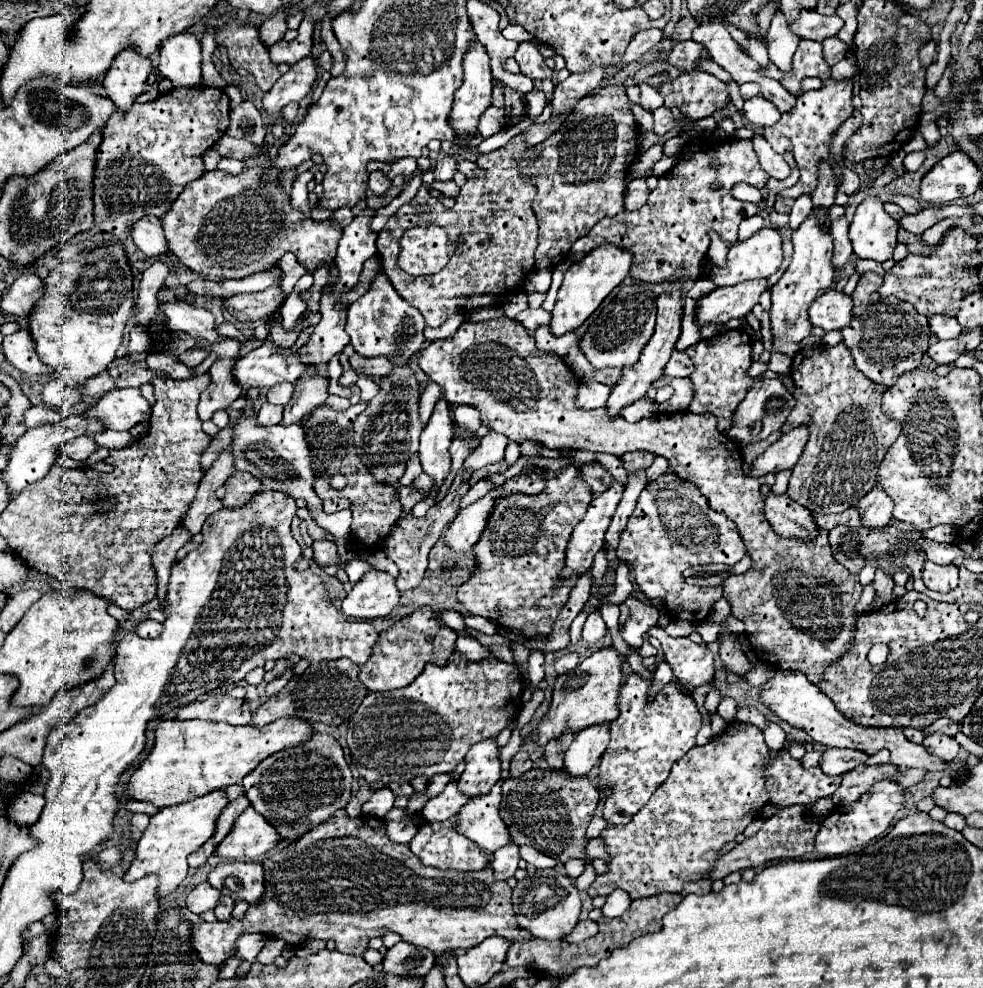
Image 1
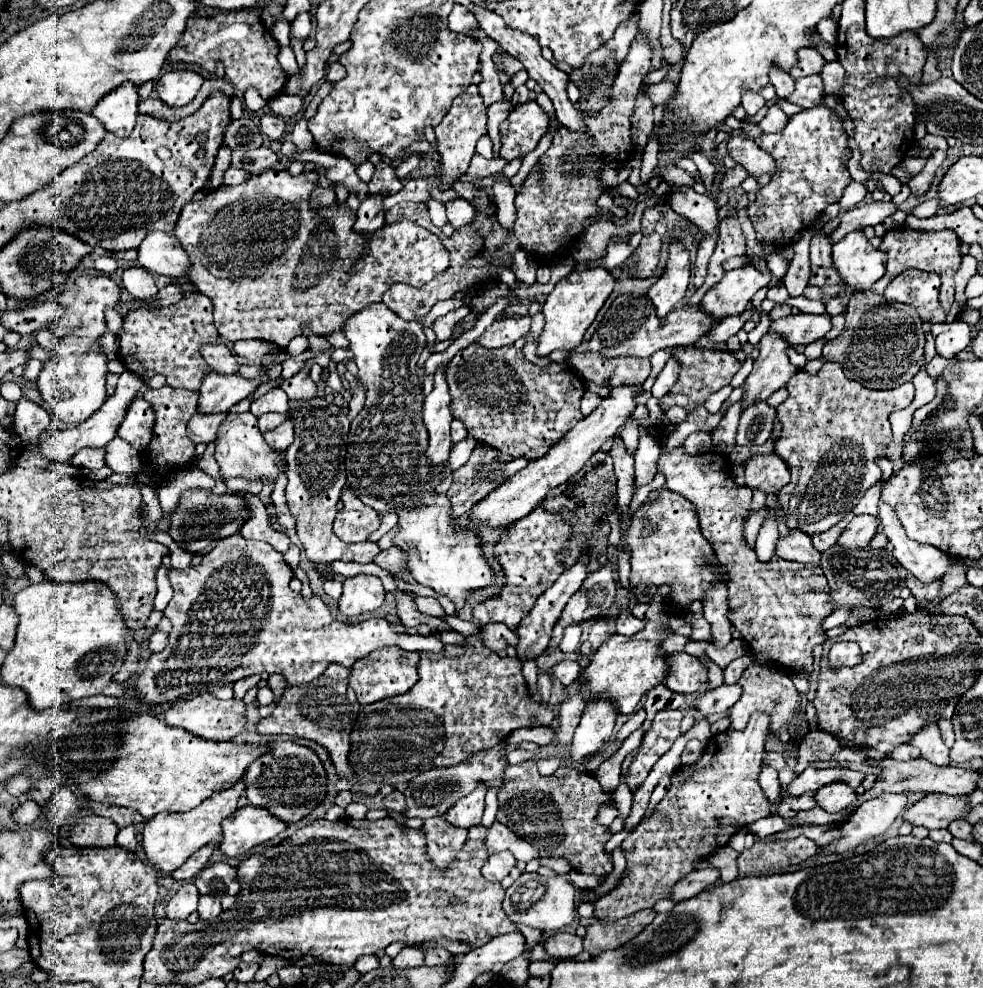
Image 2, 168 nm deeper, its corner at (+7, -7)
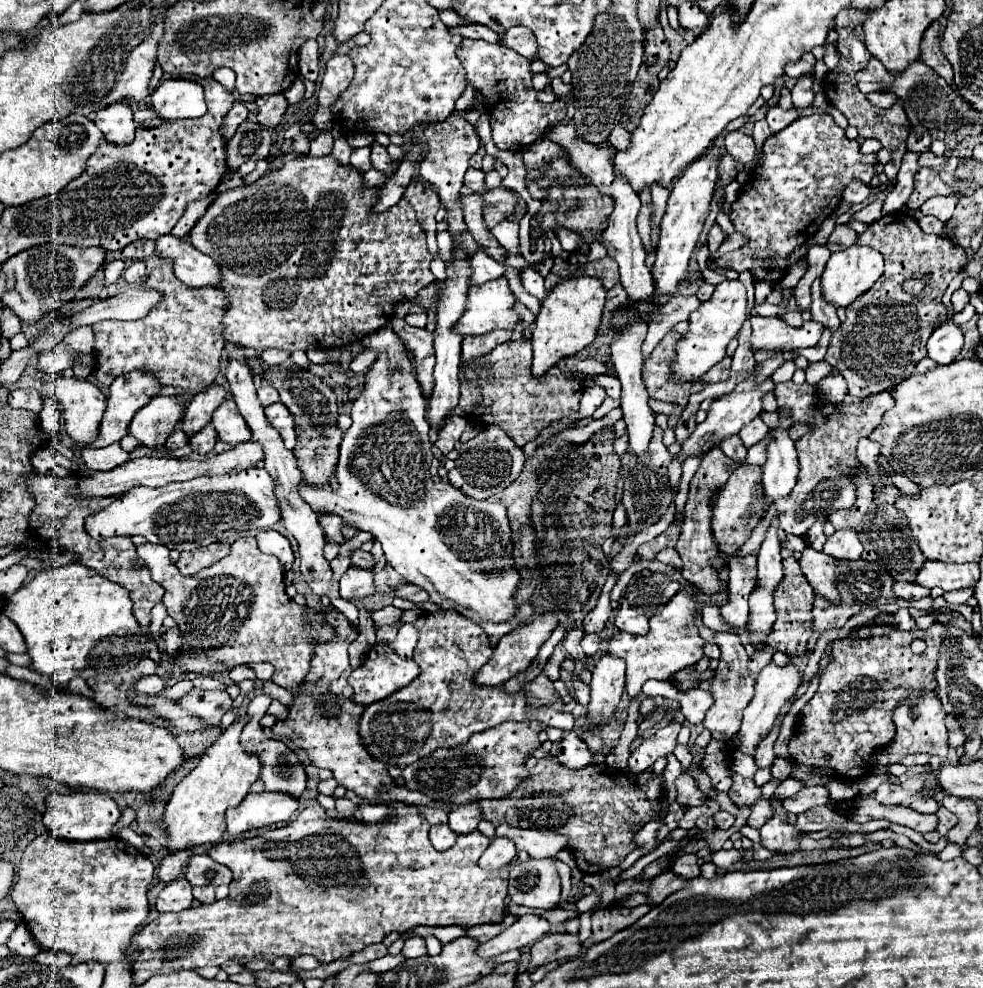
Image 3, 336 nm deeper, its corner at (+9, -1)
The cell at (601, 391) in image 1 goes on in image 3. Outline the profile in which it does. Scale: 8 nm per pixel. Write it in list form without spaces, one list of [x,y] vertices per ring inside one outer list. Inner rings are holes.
[[[594,385],[594,387],[590,387],[590,389],[584,391],[582,403],[580,403],[580,409],[578,411],[584,417],[592,417],[592,413],[602,405],[604,399],[606,399],[606,389],[600,387],[600,385]]]

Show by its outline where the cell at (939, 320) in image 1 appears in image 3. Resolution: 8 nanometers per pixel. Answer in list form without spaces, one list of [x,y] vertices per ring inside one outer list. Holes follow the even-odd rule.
[[[946,321],[934,329],[932,337],[928,339],[928,357],[938,365],[950,365],[962,351],[962,345],[964,337],[960,327],[954,325],[954,321]]]

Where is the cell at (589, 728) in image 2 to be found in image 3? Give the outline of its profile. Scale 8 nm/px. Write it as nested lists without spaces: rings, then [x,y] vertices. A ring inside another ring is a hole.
[[[608,651],[598,659],[590,683],[592,701],[588,705],[588,717],[592,719],[592,725],[602,725],[612,719],[624,691],[624,669],[626,663]]]

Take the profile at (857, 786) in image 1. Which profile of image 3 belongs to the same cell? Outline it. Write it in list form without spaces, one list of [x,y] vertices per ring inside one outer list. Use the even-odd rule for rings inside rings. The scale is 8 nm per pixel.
[[[816,785],[816,787],[802,787],[794,797],[788,797],[782,801],[784,809],[790,813],[804,813],[816,805],[830,805],[830,797],[828,797],[828,789],[824,785]]]

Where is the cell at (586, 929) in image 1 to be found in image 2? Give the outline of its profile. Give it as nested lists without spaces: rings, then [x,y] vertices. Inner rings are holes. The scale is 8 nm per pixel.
[[[554,933],[544,941],[544,949],[554,957],[554,959],[572,959],[578,953],[582,953],[582,937],[572,935],[572,933]]]

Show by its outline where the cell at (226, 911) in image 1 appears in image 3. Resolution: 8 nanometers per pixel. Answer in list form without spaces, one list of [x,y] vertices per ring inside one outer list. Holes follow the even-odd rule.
[[[206,885],[206,887],[194,887],[194,897],[202,903],[214,903],[214,887]]]

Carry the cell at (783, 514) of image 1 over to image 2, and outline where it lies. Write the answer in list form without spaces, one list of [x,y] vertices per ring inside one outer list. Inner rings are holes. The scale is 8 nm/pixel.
[[[792,529],[788,535],[780,535],[776,555],[788,561],[800,561],[806,565],[820,565],[820,551],[814,549],[808,533]]]

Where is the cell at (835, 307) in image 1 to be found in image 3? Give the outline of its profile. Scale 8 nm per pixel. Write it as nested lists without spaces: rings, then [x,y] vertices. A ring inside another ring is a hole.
[[[750,317],[752,335],[750,335],[750,349],[752,351],[792,351],[814,347],[822,335],[822,325],[816,321],[806,321],[800,329],[786,325],[786,321],[778,317]]]

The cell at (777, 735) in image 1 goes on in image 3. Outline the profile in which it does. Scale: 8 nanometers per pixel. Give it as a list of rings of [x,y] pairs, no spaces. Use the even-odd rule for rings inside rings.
[[[772,801],[772,805],[776,809],[776,817],[766,821],[760,829],[762,845],[774,853],[796,853],[800,849],[800,831],[786,823],[786,809],[782,809],[780,801]]]

